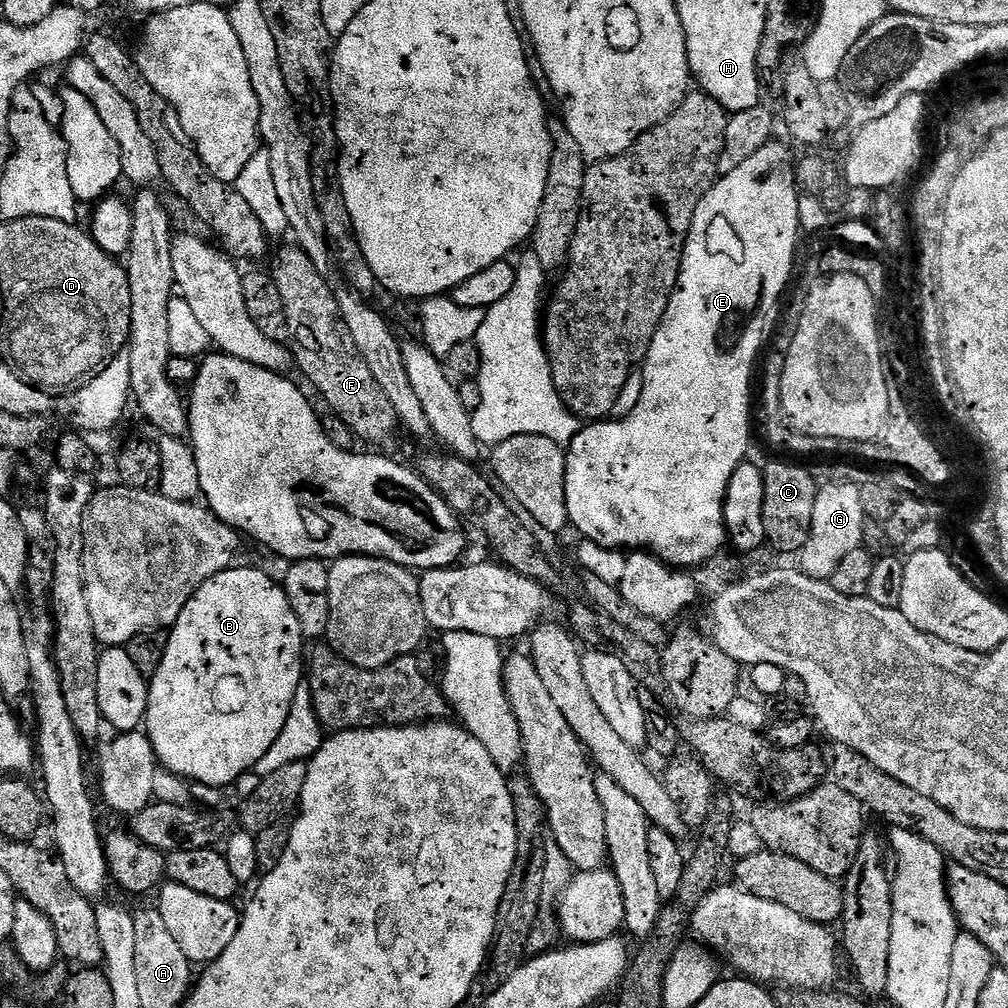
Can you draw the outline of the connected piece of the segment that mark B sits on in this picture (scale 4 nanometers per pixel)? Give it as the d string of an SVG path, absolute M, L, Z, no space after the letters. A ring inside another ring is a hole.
M233 566L219 572L210 582L206 582L186 602L182 614L176 619L175 624L170 629L168 637L168 649L166 658L162 658L162 666L154 673L150 680L148 689L148 714L146 717L146 734L152 740L152 745L156 751L156 759L165 769L168 768L173 777L183 778L188 782L197 782L199 784L210 785L213 788L221 790L227 789L226 786L235 785L240 776L253 771L259 765L260 759L274 746L278 734L286 726L288 715L291 712L292 703L295 695L302 687L302 681L306 676L306 652L304 656L304 643L306 637L304 630L298 620L298 614L292 608L292 602L288 593L279 583L276 584L260 568L239 568Z

